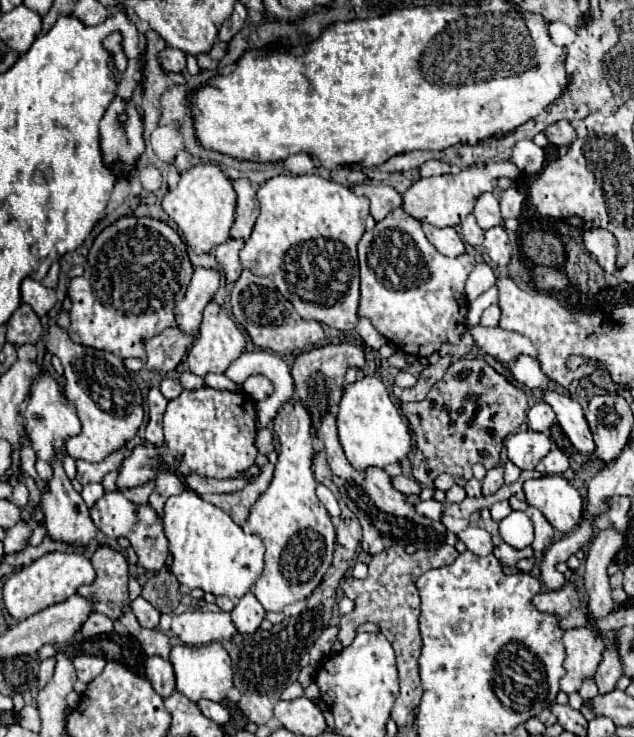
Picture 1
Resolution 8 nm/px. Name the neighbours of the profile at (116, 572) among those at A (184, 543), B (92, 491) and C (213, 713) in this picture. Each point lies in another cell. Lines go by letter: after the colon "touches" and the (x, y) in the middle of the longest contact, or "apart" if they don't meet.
A: apart
B: apart
C: apart

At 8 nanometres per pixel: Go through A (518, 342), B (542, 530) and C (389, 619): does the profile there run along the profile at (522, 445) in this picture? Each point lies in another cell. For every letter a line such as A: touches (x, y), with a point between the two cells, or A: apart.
A: apart
B: apart
C: apart

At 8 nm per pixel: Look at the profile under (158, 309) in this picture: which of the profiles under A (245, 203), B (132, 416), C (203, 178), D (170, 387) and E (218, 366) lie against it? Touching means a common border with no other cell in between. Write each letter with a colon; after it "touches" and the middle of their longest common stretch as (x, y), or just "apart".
A: apart
B: touches (92, 347)
C: touches (183, 240)
D: apart
E: apart

